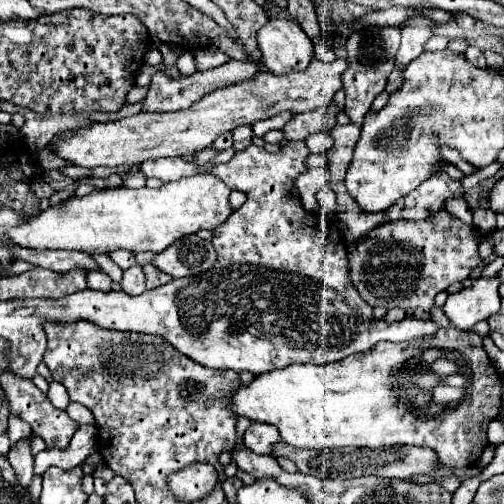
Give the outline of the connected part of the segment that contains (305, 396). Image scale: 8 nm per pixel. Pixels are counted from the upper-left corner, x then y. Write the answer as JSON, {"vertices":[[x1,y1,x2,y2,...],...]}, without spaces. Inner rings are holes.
{"vertices":[[441,327,433,337,421,337,411,343,381,341,367,353,349,355,329,365,289,365,271,373,259,375,251,385,239,387,233,395,231,409,259,423,269,423,279,429,281,441,297,449,337,449,337,447,393,447,417,445,431,447,437,453,437,465,445,471,459,471,473,465,487,447,487,425,501,413,503,377,495,371,487,357,481,337,475,331,459,331,455,327],[461,375,463,387,455,395,435,395,437,385,451,383,451,377],[409,399,413,407,427,407,441,417,413,417,409,413]]}

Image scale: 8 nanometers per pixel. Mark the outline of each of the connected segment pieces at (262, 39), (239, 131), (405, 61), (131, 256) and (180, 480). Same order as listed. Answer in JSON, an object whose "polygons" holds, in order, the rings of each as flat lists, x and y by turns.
{"polygons":[[[269,19,257,33,261,61,273,75,303,71,311,57,313,45,305,31,289,19]],[[241,125,241,127,233,129,233,141,235,141,233,147,235,147,237,151,245,149,245,147,251,143,251,139,253,139,253,131,251,131,249,125]],[[413,9,415,15,409,17,403,23,401,29,401,37,403,37,403,45,397,51,397,65,399,67,407,67,415,57,419,57,423,53,423,45,425,41,433,35,431,33,431,19,427,15,423,15,425,9]],[[119,249,119,251,115,251,115,253,111,253,109,255,111,259,113,259,113,263,115,265,119,265,121,269,129,269,133,263,135,263,135,253,129,253,127,249]],[[199,461,167,477,169,491,181,503,195,503,209,497,215,485,217,485,217,469,209,463,199,463]]]}

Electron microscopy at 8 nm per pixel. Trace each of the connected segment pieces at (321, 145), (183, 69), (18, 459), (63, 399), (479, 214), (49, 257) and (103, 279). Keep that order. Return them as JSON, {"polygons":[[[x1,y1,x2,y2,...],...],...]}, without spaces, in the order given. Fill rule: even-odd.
{"polygons":[[[313,133,313,137,307,137,305,143,311,153,325,153,333,145,333,139,329,133]],[[183,53,183,55,177,59,177,69,179,69,179,73,181,73,183,77,197,73,197,67,195,67,195,61,193,61,193,55,191,55,191,53]],[[19,441,9,453,7,459,11,463,11,467,15,469,17,481,27,489,31,485,33,479,33,455,31,455,31,447,29,441]],[[51,381,49,383,49,393,47,397,51,399,51,403,57,407,57,409,65,409,67,403,69,403,69,395,65,391,65,387,59,383,59,381]],[[475,209,473,223,481,233,487,233,487,231,495,229,495,213,491,209]],[[17,249,17,259,23,259,31,265,39,265,45,269,55,269,57,273,65,273,75,267,83,267,87,271,97,269,97,263,81,251,65,251,65,249,45,249,37,253,37,249]],[[97,269,93,273,87,273,87,285,89,285,89,289,95,289,95,291,111,291,113,281,107,273]]]}

